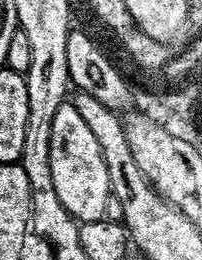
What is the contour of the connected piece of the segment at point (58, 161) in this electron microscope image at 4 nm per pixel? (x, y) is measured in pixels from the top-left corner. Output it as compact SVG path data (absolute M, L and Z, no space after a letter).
M66 100L53 118L50 135L50 170L57 198L78 222L97 221L106 217L107 199L111 195L108 167L94 134L79 115L75 104Z

